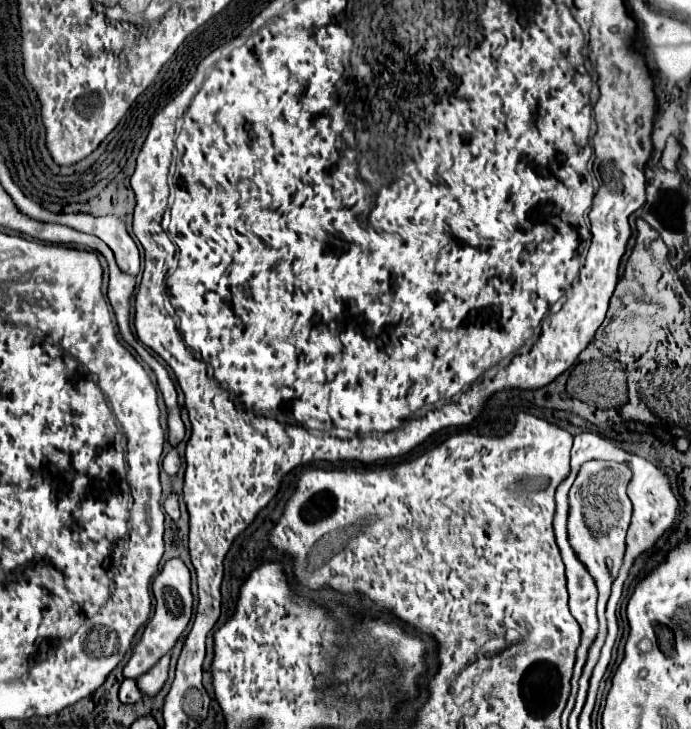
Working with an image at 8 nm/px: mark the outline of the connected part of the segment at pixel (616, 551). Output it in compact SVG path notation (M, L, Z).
M591 460L585 462L579 470L579 476L569 492L569 542L573 544L573 550L577 552L577 558L587 566L589 574L595 578L595 584L599 588L599 600L597 600L597 618L599 618L599 634L589 648L589 658L583 668L585 680L591 678L591 672L599 660L601 646L605 644L607 636L607 622L605 622L605 606L611 594L611 584L617 578L617 572L623 564L625 556L625 534L631 524L633 506L627 496L627 486L633 478L633 472L627 464L617 462L605 462L605 460Z

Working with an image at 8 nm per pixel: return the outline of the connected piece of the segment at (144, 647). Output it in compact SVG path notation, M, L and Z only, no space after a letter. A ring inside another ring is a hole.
M171 558L163 564L163 570L153 580L153 596L155 596L155 612L151 620L145 624L145 630L139 642L133 646L131 658L123 668L125 678L139 678L145 674L165 652L173 648L181 632L187 628L193 614L193 596L191 596L191 578L187 566L179 558Z

